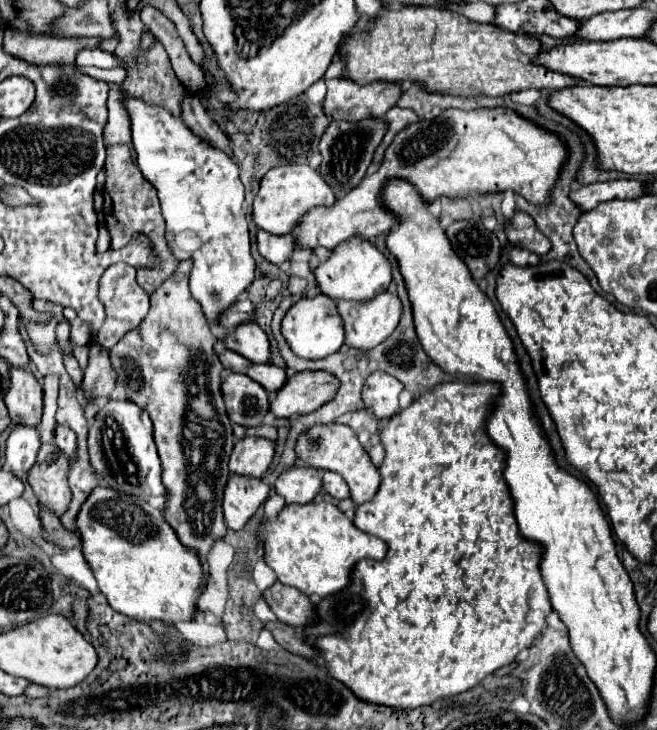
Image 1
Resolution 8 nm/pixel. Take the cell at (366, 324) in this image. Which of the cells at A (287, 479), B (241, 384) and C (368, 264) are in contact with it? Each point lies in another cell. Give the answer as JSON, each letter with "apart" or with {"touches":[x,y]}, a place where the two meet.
{"A":"apart","B":"apart","C":{"touches":[362,302]}}

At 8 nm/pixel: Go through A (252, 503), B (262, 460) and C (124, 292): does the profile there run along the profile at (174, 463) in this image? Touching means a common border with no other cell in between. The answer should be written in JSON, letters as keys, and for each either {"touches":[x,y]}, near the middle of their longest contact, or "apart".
{"A":{"touches":[222,504]},"B":{"touches":[228,459]},"C":{"touches":[139,323]}}

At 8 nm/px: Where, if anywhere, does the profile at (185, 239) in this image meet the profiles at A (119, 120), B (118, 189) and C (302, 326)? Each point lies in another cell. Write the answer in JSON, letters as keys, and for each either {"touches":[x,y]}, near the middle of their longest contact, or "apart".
{"A":{"touches":[127,116]},"B":{"touches":[160,210]},"C":"apart"}

